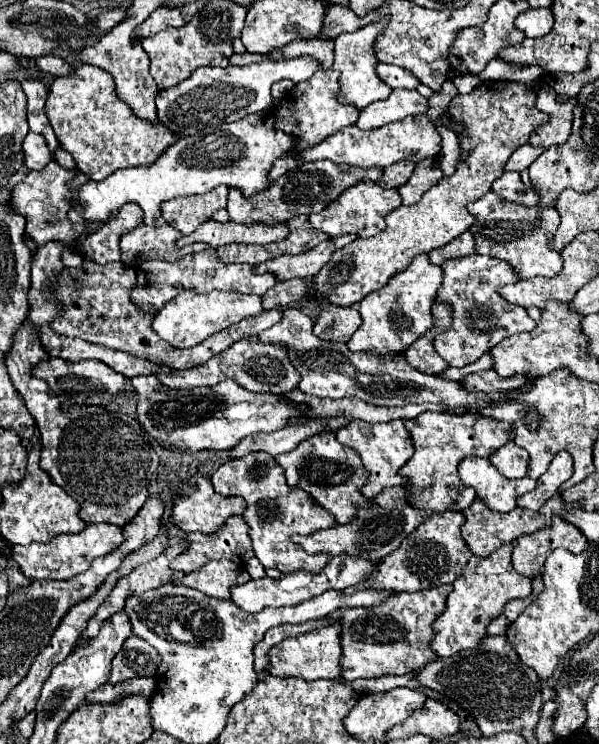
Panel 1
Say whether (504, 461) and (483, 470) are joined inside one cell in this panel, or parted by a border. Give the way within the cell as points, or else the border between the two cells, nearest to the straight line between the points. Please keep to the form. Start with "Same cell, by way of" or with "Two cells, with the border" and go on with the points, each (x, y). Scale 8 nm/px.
Two cells, with the border (489, 458), (490, 462), (497, 468), (497, 471), (499, 471), (499, 473), (501, 473), (503, 477), (506, 477), (510, 480), (521, 479), (526, 477)

